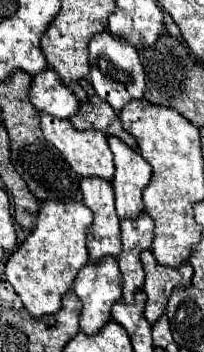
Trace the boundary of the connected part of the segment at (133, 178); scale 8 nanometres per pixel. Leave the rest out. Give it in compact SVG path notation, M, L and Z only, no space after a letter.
M111 136L109 148L115 156L115 176L113 176L113 190L115 190L115 206L117 216L121 220L137 218L145 212L141 194L145 186L151 182L151 166L149 162L133 152L125 142Z

